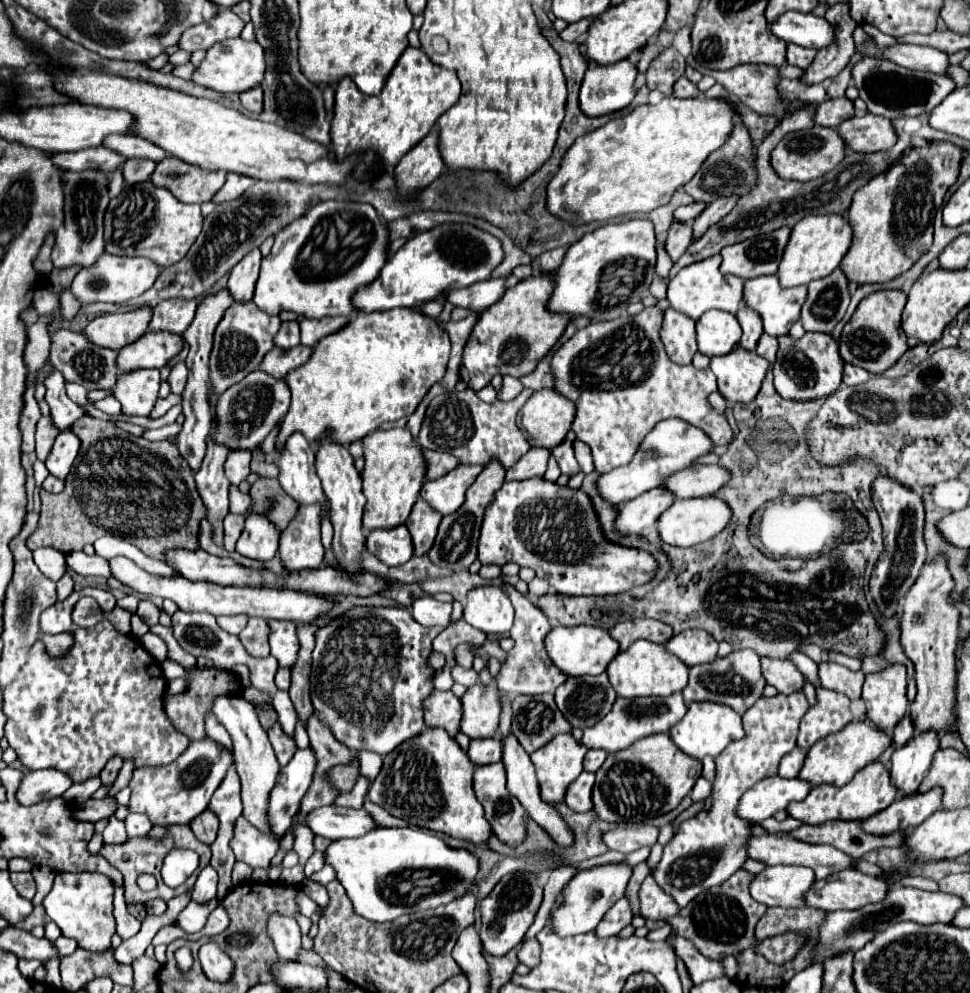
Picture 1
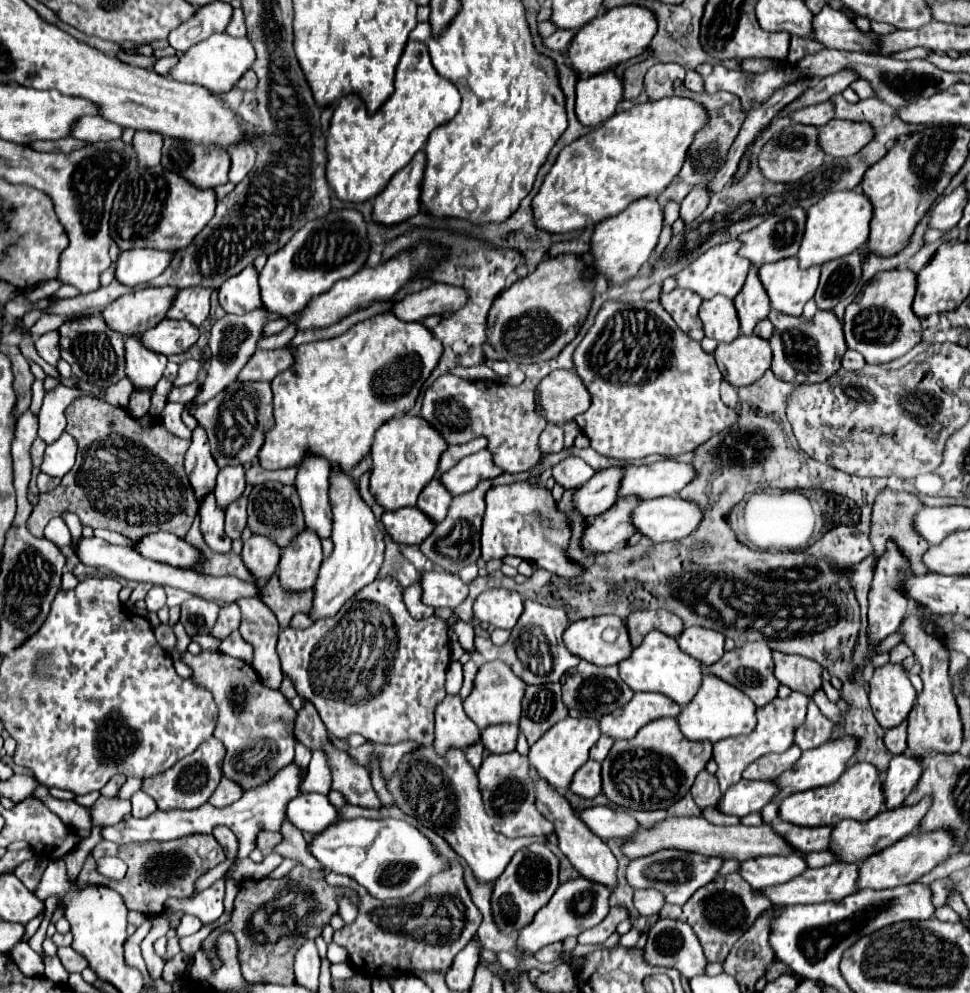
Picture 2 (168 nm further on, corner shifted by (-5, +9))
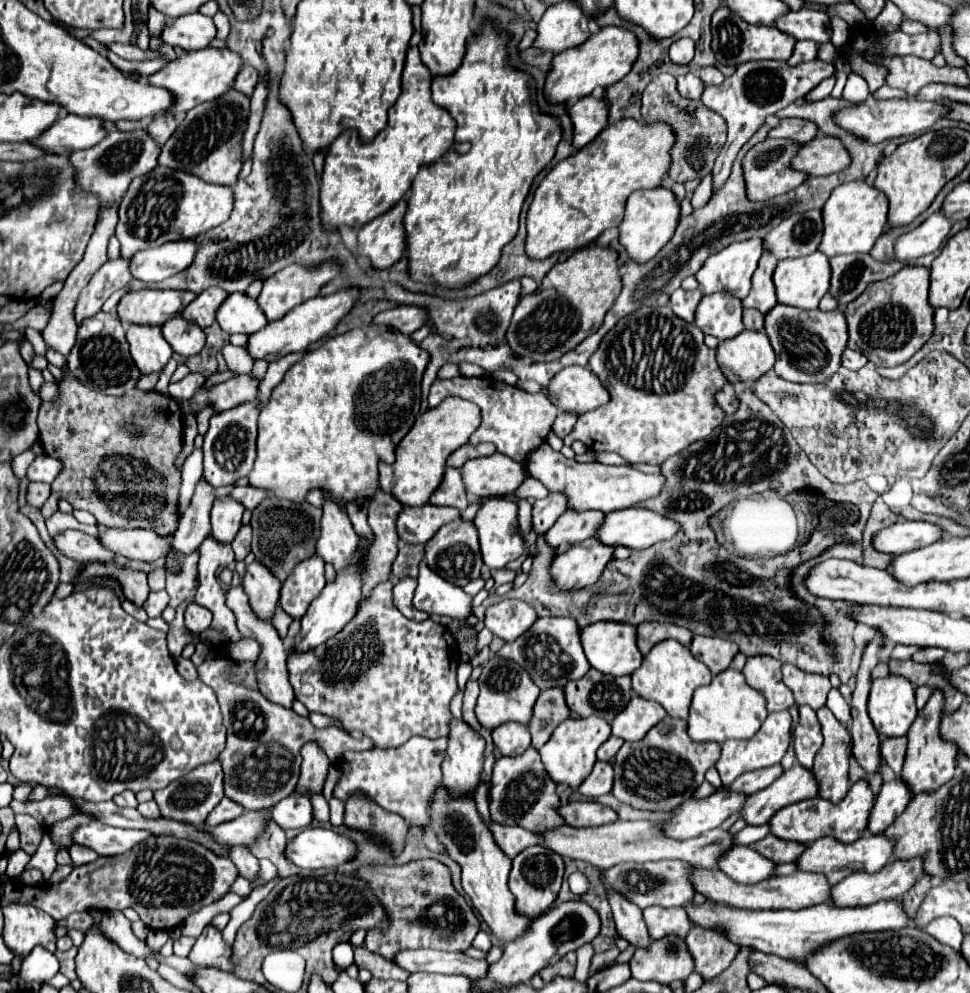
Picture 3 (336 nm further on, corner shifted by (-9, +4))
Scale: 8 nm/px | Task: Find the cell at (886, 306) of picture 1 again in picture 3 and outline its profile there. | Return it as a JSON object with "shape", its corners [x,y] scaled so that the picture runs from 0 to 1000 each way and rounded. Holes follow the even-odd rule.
{"shape":[[[936,267],[928,271],[924,277],[903,283],[903,287],[895,287],[895,291],[872,309],[872,323],[874,323],[874,349],[893,358],[895,364],[903,370],[924,370],[928,366],[934,366],[961,337],[963,333],[963,311],[957,307],[957,287],[959,287],[959,275],[953,269]]]}

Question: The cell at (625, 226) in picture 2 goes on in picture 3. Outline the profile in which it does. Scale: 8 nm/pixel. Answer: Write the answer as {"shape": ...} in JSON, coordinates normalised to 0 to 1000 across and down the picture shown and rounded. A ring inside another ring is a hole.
{"shape":[[[678,188],[678,190],[664,190],[664,192],[656,192],[647,198],[645,204],[645,217],[641,221],[641,225],[637,227],[639,233],[639,247],[643,249],[643,253],[647,255],[647,259],[652,263],[656,263],[658,267],[664,263],[670,263],[695,237],[695,231],[699,227],[699,217],[701,217],[701,206],[695,198],[693,192]]]}

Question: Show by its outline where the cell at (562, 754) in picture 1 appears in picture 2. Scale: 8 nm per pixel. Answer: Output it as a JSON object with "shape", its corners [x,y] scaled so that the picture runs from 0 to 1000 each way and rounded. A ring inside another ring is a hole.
{"shape":[[[581,723],[575,729],[571,729],[553,749],[546,751],[544,765],[546,771],[555,777],[557,783],[561,783],[569,794],[575,798],[584,798],[588,792],[588,785],[592,777],[606,767],[606,757],[619,743],[619,731],[616,725],[610,723]]]}

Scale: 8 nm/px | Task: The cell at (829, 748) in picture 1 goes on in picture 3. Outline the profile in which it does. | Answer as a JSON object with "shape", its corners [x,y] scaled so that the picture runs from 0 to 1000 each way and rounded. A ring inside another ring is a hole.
{"shape":[[[819,768],[812,776],[808,776],[796,791],[771,803],[765,815],[765,823],[773,831],[786,831],[796,825],[800,817],[810,811],[837,805],[843,801],[843,789],[837,774],[829,774],[827,770]]]}

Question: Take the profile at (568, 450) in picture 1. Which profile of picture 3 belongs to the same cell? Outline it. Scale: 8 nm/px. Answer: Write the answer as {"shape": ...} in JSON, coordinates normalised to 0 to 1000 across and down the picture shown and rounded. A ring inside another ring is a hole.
{"shape":[[[567,496],[563,503],[557,503],[551,507],[551,515],[548,515],[548,525],[551,525],[551,533],[555,537],[565,535],[573,523],[584,515],[586,505],[581,505],[581,496]]]}

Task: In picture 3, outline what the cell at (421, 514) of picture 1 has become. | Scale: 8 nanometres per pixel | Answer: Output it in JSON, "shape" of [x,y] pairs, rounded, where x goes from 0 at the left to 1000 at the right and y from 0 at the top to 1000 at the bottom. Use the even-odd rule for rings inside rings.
{"shape":[[[466,470],[460,472],[456,486],[452,488],[452,492],[443,501],[443,509],[470,511],[470,513],[474,513],[474,517],[482,511],[482,503],[480,503],[480,494],[478,494],[478,488],[476,488],[474,472],[466,472]]]}

